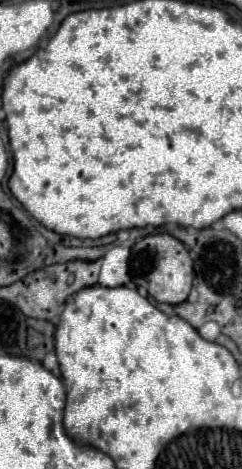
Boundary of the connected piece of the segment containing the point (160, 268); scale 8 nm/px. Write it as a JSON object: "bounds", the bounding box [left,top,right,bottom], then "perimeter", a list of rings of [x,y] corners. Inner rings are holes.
{"bounds":[130,234,194,304],"perimeter":[[[170,234],[146,236],[132,246],[130,278],[138,288],[148,292],[156,302],[180,304],[188,298],[190,288],[192,288],[192,280],[194,280],[192,258],[188,256],[188,260],[186,260],[186,254],[188,254],[188,250],[184,248],[184,244]]]}

